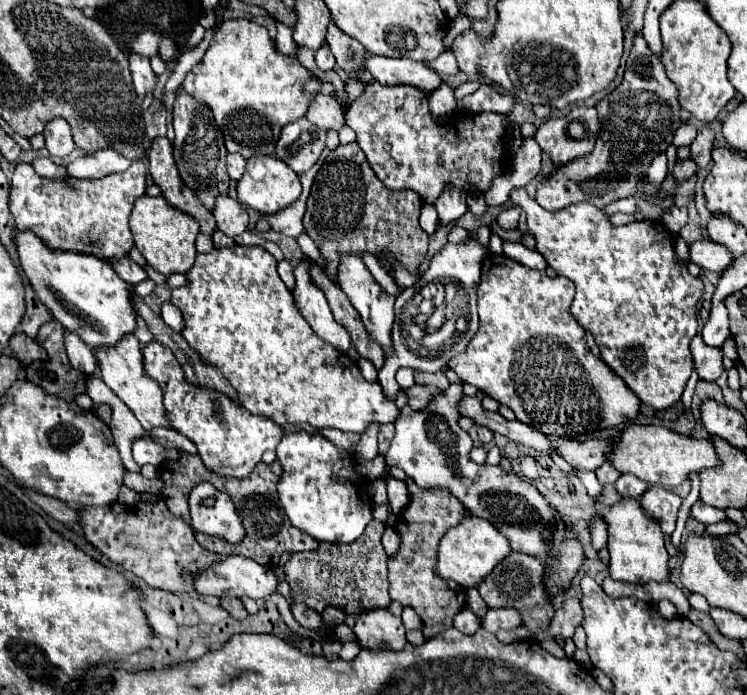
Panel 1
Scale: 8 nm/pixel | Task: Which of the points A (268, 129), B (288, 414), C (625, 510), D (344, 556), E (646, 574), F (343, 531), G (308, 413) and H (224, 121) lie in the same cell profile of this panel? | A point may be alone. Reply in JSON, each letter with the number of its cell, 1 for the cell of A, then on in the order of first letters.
{"A":1,"B":2,"C":3,"D":4,"E":3,"F":5,"G":2,"H":1}

